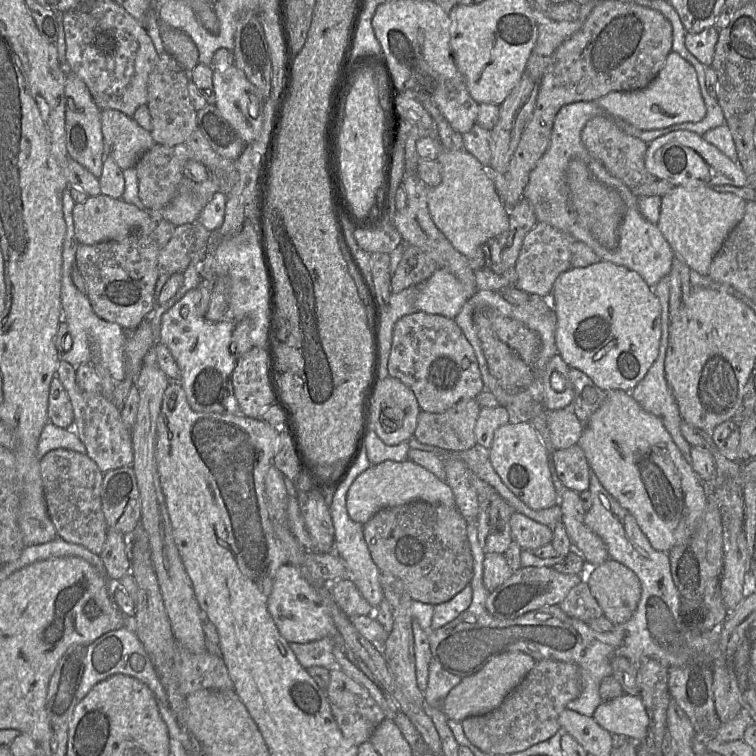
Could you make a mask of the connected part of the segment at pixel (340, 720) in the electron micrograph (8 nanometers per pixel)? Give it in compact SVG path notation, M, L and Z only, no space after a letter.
M339 667L329 670L330 681L325 690L335 721L344 738L359 746L369 741L375 728L386 718L367 689L346 675Z

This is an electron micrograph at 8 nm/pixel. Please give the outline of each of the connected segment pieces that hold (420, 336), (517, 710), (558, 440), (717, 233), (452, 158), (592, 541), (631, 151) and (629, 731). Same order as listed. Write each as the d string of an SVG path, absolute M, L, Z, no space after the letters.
M423 311L401 317L393 332L389 375L410 387L422 411L442 413L484 390L474 349L454 319Z
M552 659L536 661L535 666L499 707L461 721L464 734L473 745L487 754L523 751L549 739L561 729L559 715L568 702L580 695L581 689L581 674L576 664Z
M570 406L547 413L549 445L554 449L565 449L577 444L584 425Z
M678 186L661 198L658 227L674 255L702 275L708 275L710 264L731 230L743 218L746 201L733 193L722 193L707 186Z
M439 145L437 162L441 167L441 183L428 194L428 209L437 228L455 249L470 256L477 248L508 230L508 208L500 199L491 174L465 149L451 151Z
M565 489L557 503L562 510L562 522L574 548L584 557L587 566L597 566L609 559L608 549L596 533L585 524L586 511L578 492Z
M597 116L590 119L581 132L581 141L589 155L600 162L612 176L622 181L627 187L635 188L656 181L656 178L645 167L648 144L625 133L610 118Z
M624 693L602 701L593 718L611 734L623 735L636 742L647 735L649 716L639 695Z

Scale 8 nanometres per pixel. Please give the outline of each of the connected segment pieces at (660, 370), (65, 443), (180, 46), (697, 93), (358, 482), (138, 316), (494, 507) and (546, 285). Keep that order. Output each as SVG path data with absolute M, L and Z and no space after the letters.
M666 275L659 280L659 282L654 287L656 296L658 297L660 306L661 306L661 339L659 345L659 351L657 358L648 369L644 377L638 382L638 384L629 391L634 399L640 404L640 406L647 412L652 413L658 417L663 423L664 427L672 437L674 443L679 448L683 457L691 463L691 445L685 439L681 433L680 424L682 418L679 413L679 408L677 402L674 398L671 388L669 387L666 376L665 376L665 358L666 350L668 346L669 339L669 296L670 296L670 283L669 276Z
M48 422L39 438L37 455L39 459L42 459L47 452L59 448L86 454L86 447L80 441L72 425L64 429Z
M157 14L159 32L165 51L187 72L198 64L198 50L188 34L180 29L163 24Z
M671 51L656 78L640 90L612 92L596 101L608 114L639 130L657 130L686 122L699 122L707 112L697 73L678 53Z
M390 460L371 465L355 479L347 493L346 507L350 518L364 525L382 508L402 505L415 500L456 507L454 494L445 481L441 481L427 469L411 460L401 462Z
M152 219L149 228L135 229L122 241L94 245L80 244L75 266L87 288L94 313L101 319L134 330L154 308L154 289L159 278L157 258L176 226L164 219Z
M499 494L481 498L476 518L479 543L485 554L504 554L513 572L520 569L523 550L511 535L511 506Z
M537 222L526 234L515 263L516 287L528 294L549 296L556 278L571 268L571 245L575 240L570 234L547 223Z

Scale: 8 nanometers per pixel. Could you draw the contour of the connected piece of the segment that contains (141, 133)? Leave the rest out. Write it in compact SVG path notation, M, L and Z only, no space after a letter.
M101 110L105 156L111 157L122 169L133 168L155 142L149 131L117 110Z

